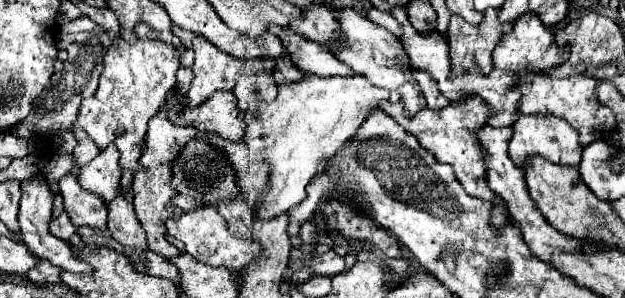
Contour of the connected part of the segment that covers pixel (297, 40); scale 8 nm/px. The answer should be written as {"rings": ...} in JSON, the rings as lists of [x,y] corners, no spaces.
{"rings":[[[276,25],[270,27],[270,31],[280,37],[282,45],[286,47],[286,53],[290,55],[292,63],[302,69],[304,73],[312,73],[318,77],[326,75],[354,75],[348,65],[344,65],[340,59],[336,59],[328,47],[310,43],[302,35],[296,35],[290,29],[280,29]]]}

